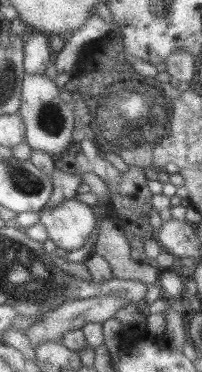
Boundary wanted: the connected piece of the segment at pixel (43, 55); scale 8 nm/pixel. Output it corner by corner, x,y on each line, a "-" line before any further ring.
29,29
24,36
24,71
27,74
45,74
51,64
50,36
44,32

